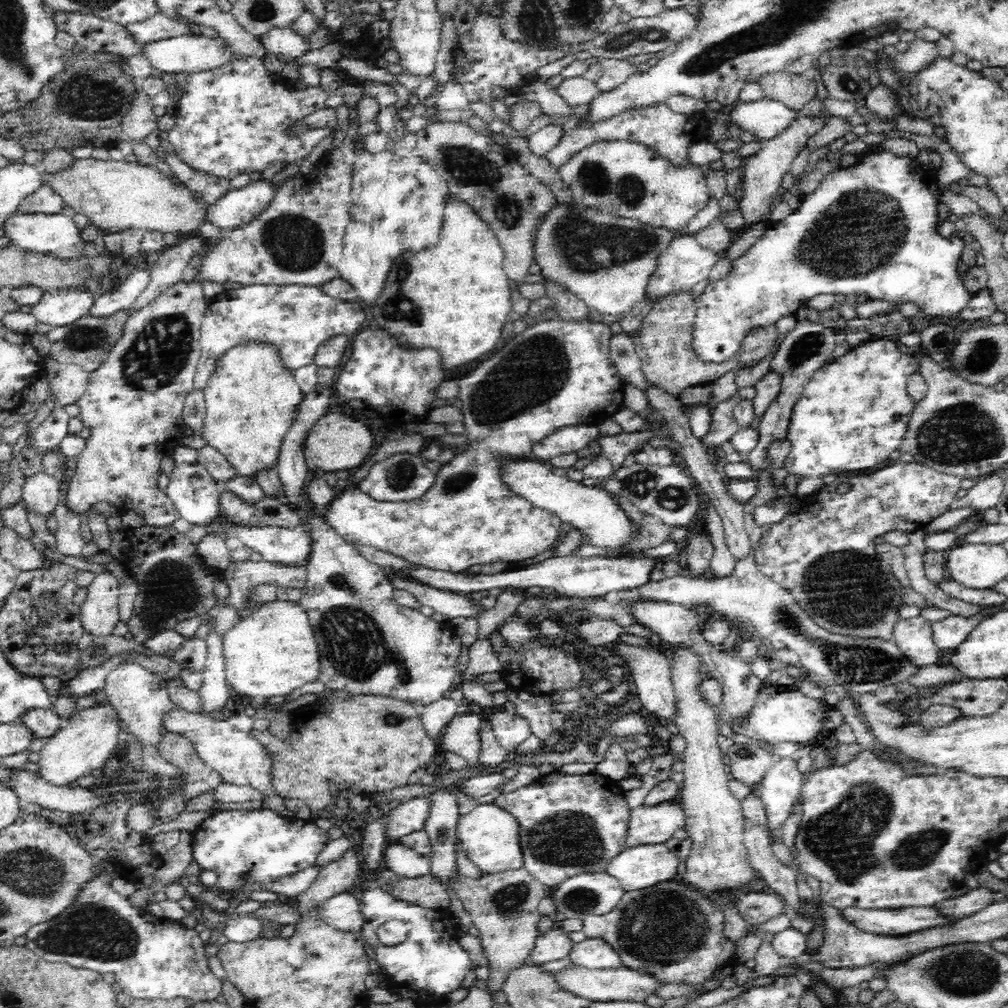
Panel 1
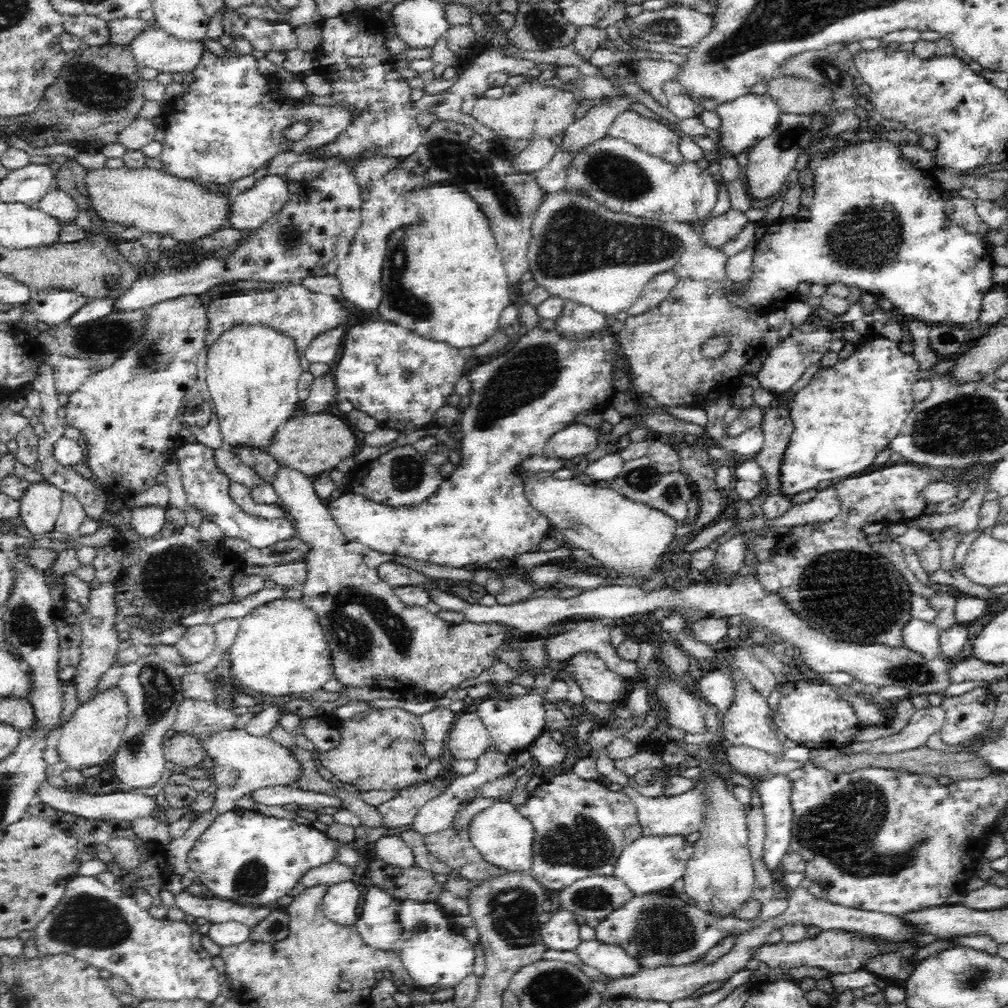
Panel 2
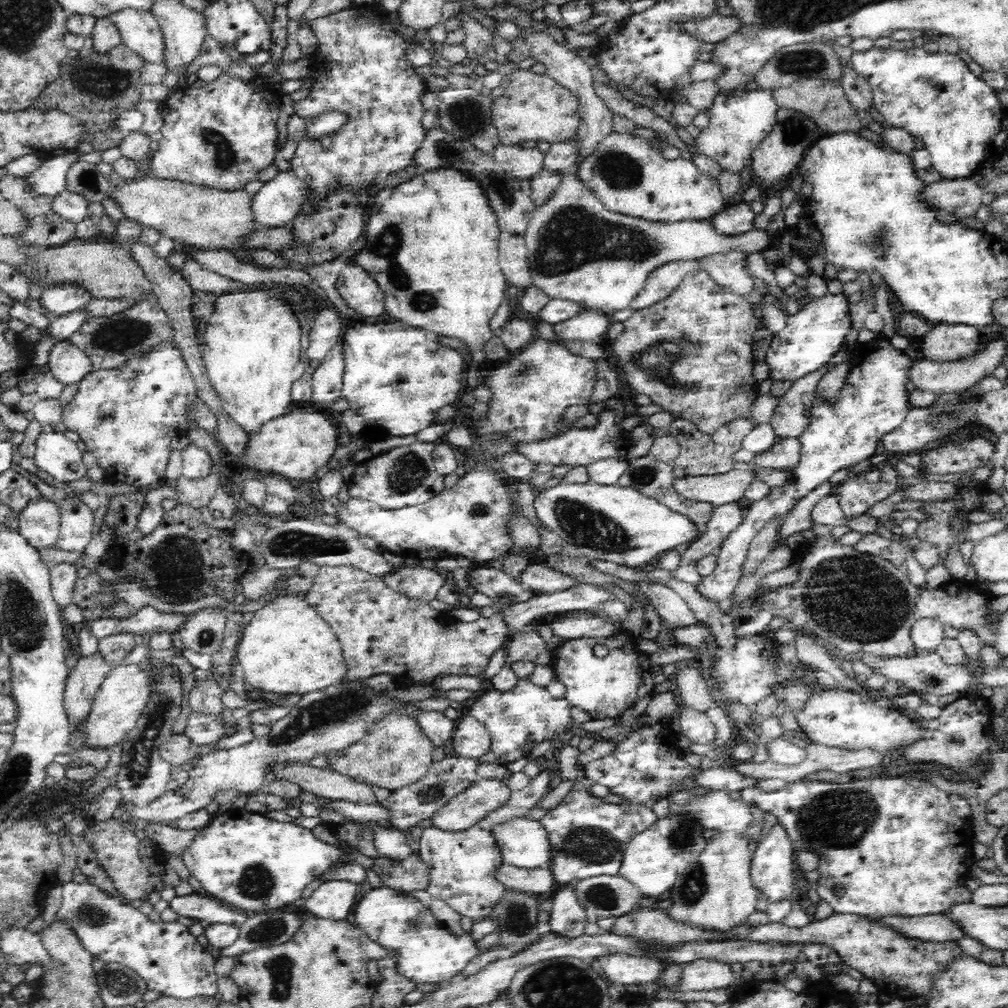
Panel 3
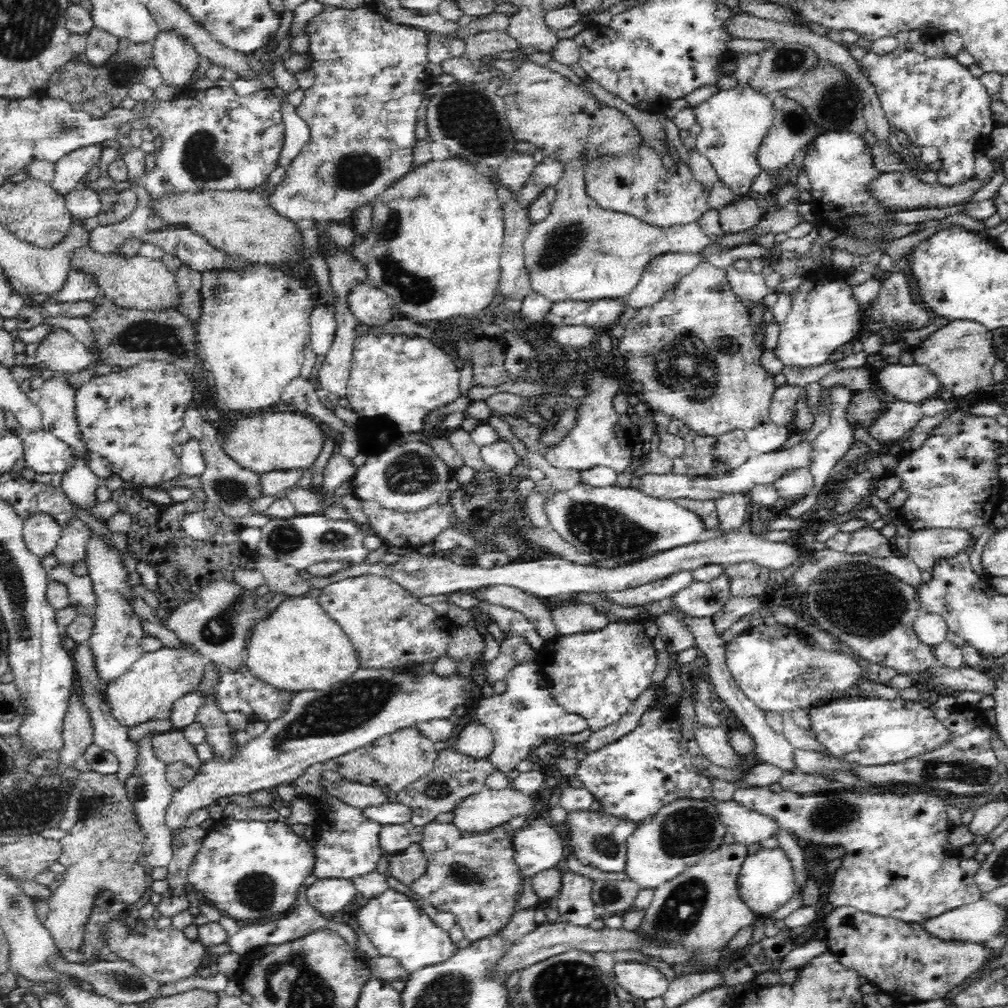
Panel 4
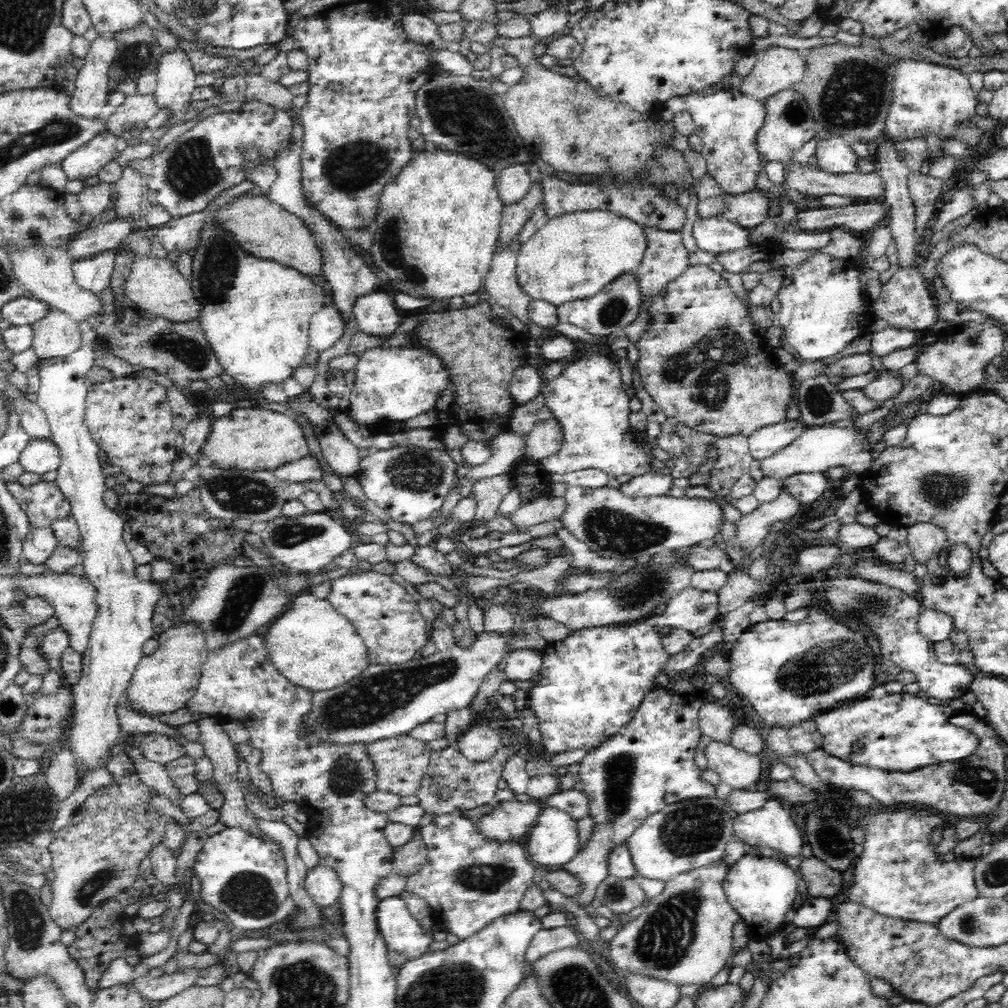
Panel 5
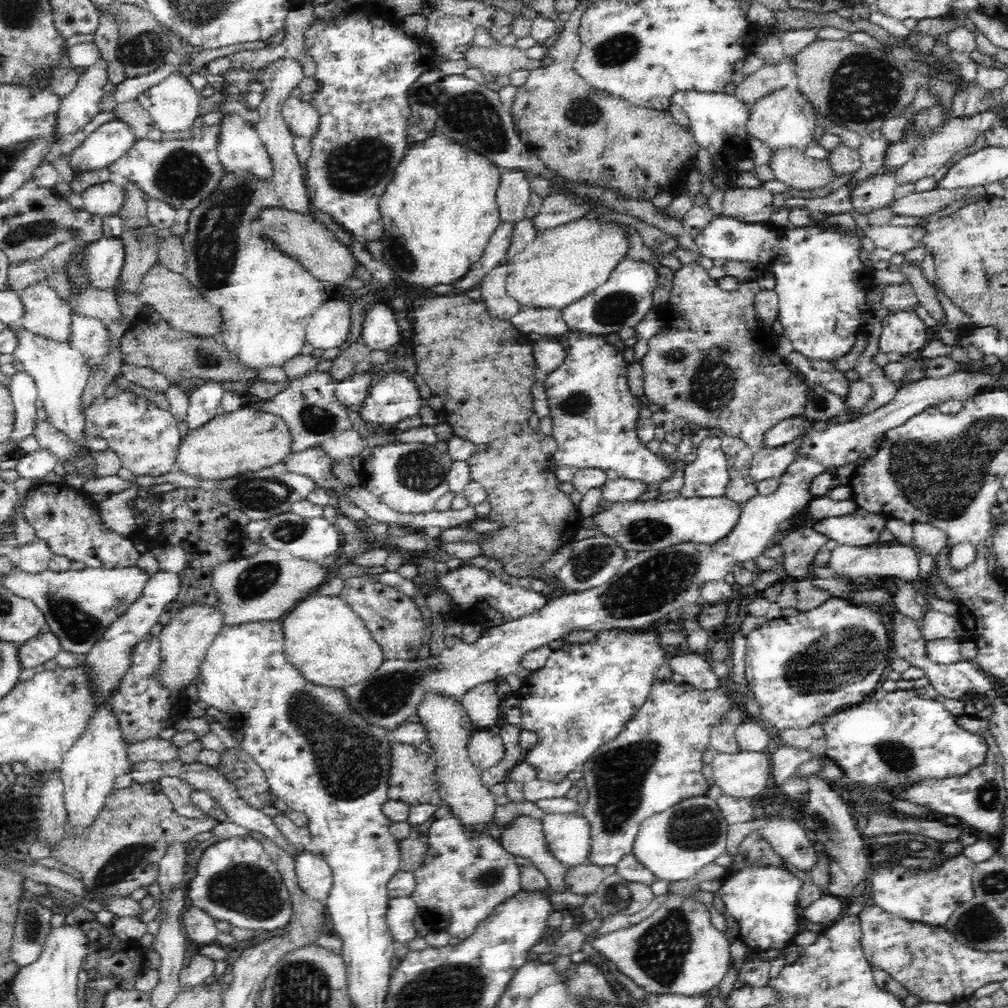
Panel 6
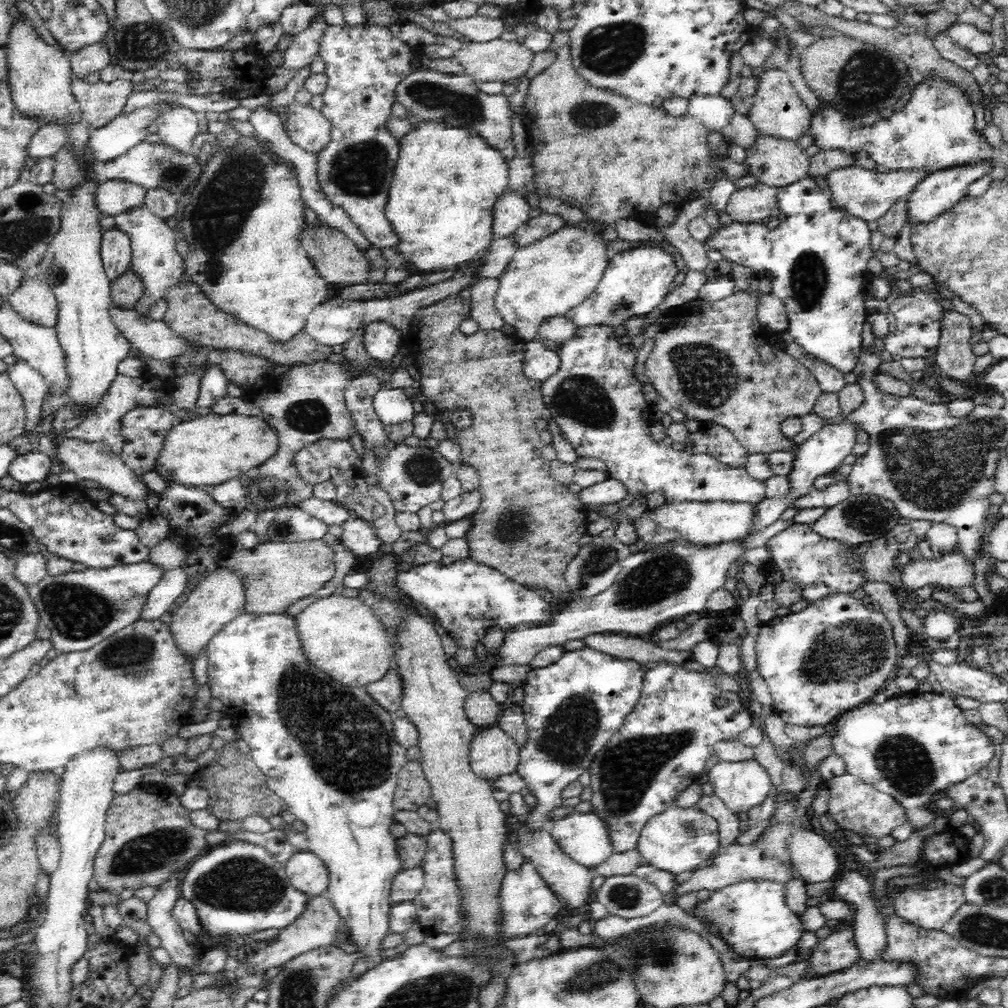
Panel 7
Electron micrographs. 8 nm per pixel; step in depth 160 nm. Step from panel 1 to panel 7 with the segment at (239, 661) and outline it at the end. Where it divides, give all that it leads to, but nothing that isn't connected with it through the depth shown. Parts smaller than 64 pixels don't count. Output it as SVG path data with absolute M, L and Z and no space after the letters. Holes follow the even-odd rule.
M332 594L318 598L292 618L306 662L344 686L357 688L370 684L392 667L390 661L394 648L385 634L385 628L358 597Z

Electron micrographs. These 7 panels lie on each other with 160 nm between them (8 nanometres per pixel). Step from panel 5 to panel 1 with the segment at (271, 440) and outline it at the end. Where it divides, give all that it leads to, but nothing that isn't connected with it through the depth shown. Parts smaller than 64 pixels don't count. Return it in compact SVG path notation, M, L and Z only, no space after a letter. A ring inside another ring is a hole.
M330 412L322 416L310 430L305 446L306 463L310 470L336 473L338 470L357 470L376 447L376 436L365 419L359 415L348 416L346 412Z

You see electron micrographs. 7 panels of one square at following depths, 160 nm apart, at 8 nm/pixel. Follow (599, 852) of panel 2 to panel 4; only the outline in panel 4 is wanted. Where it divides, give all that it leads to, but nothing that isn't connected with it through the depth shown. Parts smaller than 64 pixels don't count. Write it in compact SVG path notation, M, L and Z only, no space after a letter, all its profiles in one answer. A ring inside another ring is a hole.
M572 809L566 814L562 826L557 826L561 830L568 832L568 837L564 838L566 843L566 858L576 858L583 865L592 866L600 872L623 872L627 864L627 838L640 826L641 821L632 821L626 817L618 817L608 813L606 809L588 810Z

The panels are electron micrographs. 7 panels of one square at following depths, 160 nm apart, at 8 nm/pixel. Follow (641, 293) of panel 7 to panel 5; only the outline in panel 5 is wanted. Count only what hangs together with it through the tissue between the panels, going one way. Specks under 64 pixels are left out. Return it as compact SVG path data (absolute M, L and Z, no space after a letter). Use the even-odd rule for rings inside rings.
M635 273L622 274L618 280L614 280L608 287L603 288L594 296L584 300L571 300L555 305L558 322L568 322L578 328L584 328L592 336L608 336L615 332L622 334L622 330L636 320L640 312L642 302L635 281Z

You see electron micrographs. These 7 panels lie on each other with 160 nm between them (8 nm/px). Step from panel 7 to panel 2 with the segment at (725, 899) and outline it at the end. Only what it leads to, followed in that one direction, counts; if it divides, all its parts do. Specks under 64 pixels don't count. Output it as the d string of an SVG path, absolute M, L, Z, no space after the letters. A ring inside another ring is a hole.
M776 774L770 779L759 782L759 796L764 813L765 841L763 859L768 870L782 869L784 854L791 841L792 786L794 781L786 774Z

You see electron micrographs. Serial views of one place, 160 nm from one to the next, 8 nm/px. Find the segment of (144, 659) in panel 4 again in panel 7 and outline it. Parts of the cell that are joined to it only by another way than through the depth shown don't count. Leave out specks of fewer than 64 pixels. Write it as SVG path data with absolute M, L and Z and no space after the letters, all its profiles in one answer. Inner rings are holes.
M218 568L212 572L208 578L204 578L196 588L188 595L188 598L181 600L173 609L172 620L169 622L169 632L173 638L173 644L177 652L181 652L188 660L193 663L204 650L212 637L218 634L226 624L232 622L238 615L242 614L243 604L245 603L245 594L241 585L241 578L234 576L229 570Z

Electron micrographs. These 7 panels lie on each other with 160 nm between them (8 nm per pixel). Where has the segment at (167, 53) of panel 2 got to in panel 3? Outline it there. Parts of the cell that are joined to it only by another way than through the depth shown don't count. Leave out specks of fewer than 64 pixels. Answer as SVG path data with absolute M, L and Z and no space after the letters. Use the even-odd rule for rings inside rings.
M124 10L108 16L120 31L121 43L146 64L167 62L167 45L160 25L152 13Z

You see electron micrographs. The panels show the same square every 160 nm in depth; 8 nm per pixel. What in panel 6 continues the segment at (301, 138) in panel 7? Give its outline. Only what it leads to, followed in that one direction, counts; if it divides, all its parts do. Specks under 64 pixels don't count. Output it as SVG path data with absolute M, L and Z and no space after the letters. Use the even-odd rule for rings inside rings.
M289 96L281 104L280 112L294 136L311 138L313 132L317 129L319 114L309 102Z

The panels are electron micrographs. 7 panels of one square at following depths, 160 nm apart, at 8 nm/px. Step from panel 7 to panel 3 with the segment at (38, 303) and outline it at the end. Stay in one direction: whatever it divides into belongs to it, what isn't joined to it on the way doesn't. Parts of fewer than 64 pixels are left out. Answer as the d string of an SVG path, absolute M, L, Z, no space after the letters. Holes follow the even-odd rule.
M69 339L57 341L48 356L48 366L54 378L64 386L79 384L93 370L89 356Z

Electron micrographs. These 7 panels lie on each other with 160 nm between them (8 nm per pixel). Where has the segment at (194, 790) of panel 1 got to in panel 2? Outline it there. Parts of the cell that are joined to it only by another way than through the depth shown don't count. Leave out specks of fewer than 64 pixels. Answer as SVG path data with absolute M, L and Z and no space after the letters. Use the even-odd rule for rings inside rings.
M176 733L163 742L165 760L184 768L202 767L206 755L196 736Z

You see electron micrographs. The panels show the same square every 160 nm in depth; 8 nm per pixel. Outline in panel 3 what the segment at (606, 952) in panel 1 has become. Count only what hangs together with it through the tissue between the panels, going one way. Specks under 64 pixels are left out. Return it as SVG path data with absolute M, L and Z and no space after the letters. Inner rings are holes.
M620 952L603 954L595 961L600 964L602 975L608 982L623 985L652 983L663 967L656 958Z

